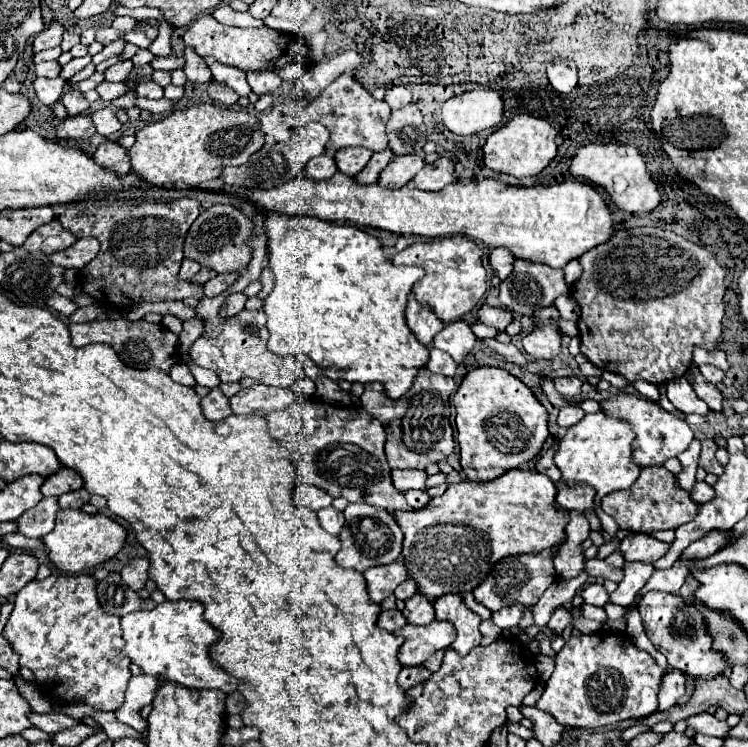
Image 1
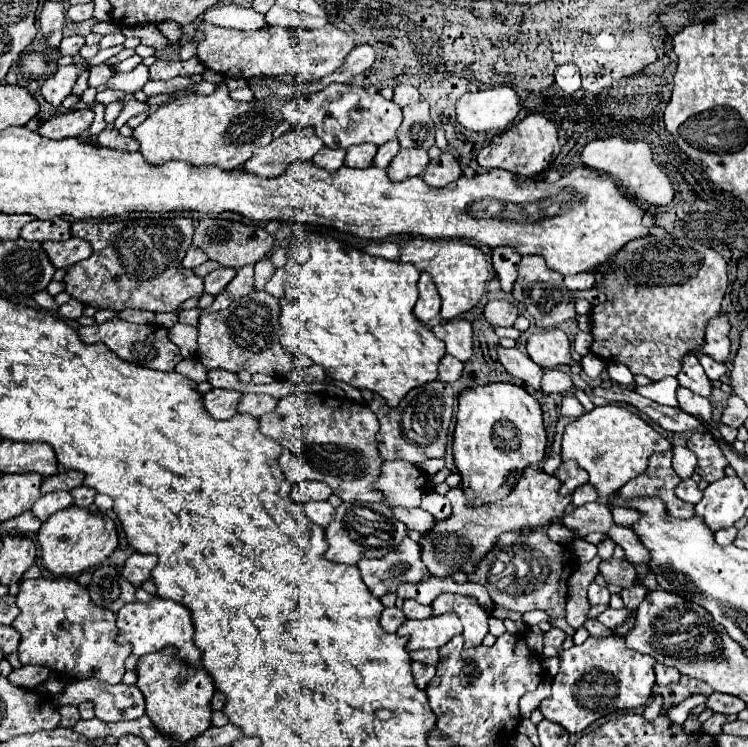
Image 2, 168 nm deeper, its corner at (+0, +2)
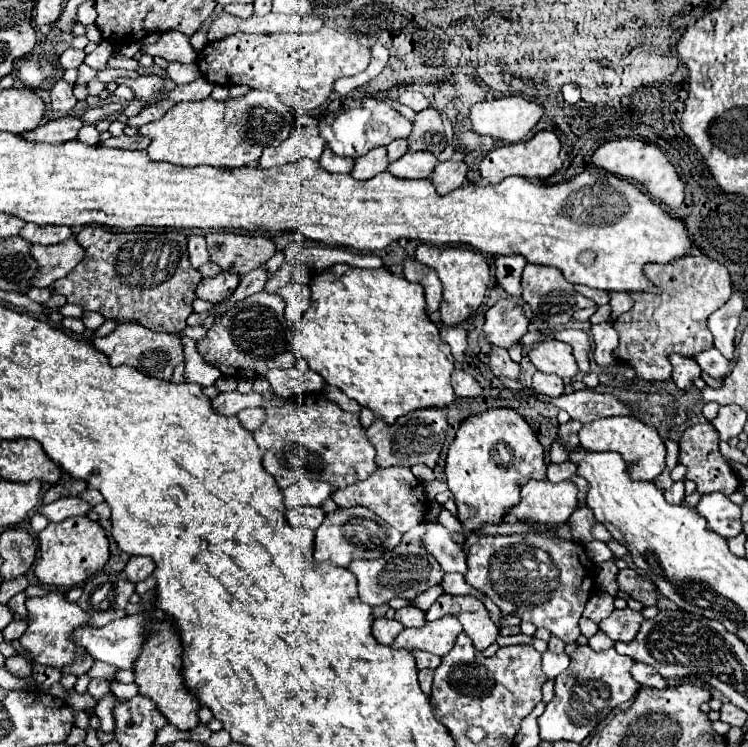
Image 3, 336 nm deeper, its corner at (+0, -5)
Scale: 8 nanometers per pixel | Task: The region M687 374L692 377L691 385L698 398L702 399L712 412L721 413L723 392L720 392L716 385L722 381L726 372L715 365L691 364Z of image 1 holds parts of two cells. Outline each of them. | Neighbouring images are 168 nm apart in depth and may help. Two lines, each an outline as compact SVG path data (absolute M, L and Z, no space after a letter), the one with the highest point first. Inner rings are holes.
M691 364L690 370L687 372L692 377L691 385L699 399L710 407L712 412L721 413L723 403L723 392L720 392L718 387L713 383L706 382L696 364Z
M702 364L698 366L698 369L701 376L704 376L704 380L714 385L718 385L726 374L725 371L722 371L722 369L719 369L715 365Z

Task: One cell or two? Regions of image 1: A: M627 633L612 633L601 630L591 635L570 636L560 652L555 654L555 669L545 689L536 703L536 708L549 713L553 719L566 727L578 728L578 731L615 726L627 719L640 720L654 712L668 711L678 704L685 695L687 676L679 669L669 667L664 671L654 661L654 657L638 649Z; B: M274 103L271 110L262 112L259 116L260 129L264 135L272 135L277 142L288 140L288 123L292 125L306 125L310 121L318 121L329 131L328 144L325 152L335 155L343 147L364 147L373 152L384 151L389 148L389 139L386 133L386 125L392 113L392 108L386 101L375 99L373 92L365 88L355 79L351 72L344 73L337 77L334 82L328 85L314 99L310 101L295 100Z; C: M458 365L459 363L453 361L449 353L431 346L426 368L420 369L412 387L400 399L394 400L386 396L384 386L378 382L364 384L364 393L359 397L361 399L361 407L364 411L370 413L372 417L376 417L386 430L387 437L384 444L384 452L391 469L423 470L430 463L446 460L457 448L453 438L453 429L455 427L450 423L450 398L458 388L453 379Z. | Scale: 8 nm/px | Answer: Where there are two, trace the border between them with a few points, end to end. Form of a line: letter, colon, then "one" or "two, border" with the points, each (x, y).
A: two, border (665, 671), (661, 676), (657, 693), (659, 709)
B: one
C: two, border (426, 368), (434, 373), (453, 377)

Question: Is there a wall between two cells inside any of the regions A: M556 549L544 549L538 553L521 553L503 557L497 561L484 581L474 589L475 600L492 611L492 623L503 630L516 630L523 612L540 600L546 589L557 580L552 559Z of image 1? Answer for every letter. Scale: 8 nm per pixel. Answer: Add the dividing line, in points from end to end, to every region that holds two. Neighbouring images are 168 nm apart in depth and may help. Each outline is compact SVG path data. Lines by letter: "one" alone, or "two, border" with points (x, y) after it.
A: two, border (528, 607), (516, 603), (492, 612)

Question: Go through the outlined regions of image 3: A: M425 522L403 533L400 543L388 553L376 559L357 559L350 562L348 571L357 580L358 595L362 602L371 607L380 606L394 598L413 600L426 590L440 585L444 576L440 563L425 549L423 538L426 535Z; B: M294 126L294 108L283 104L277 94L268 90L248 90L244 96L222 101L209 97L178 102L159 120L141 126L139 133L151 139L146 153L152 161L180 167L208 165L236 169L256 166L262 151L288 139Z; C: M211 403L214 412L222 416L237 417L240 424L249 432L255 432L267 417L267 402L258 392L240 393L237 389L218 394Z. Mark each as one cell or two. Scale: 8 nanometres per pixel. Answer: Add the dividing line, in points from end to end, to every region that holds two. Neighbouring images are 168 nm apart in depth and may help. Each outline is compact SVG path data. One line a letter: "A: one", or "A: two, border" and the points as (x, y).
A: one
B: one
C: two, border (264, 406), (245, 407), (237, 416)

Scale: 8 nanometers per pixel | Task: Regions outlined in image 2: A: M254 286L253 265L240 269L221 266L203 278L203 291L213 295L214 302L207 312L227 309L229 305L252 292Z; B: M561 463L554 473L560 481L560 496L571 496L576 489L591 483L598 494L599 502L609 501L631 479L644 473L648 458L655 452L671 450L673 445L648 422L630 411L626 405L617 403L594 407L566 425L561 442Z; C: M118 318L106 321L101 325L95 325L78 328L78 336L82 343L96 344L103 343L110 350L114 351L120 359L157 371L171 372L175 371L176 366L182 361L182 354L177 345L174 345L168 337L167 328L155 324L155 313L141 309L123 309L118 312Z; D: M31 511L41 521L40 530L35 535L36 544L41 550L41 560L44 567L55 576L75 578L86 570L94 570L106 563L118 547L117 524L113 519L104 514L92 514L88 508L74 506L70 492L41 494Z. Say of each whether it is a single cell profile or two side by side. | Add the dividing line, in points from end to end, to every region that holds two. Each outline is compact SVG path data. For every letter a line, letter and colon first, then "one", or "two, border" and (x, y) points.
A: two, border (237, 270), (236, 274), (215, 298)
B: two, border (563, 462), (574, 461), (588, 475), (589, 482)
C: two, border (118, 318), (136, 323), (153, 322)
D: two, border (72, 504), (52, 514), (41, 523)

